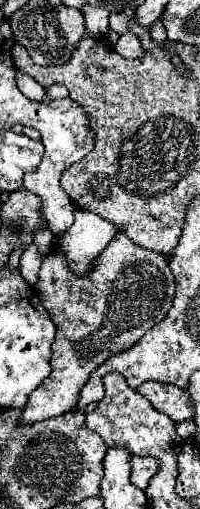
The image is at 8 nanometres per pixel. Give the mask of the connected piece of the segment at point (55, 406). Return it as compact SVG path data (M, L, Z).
M124 232L118 234L106 250L98 256L96 268L88 276L74 276L66 264L66 258L62 252L56 252L56 248L44 258L42 268L40 268L40 280L36 284L36 292L48 310L50 318L58 324L58 336L54 340L52 348L52 372L44 380L42 386L38 386L30 396L28 402L18 418L18 424L28 424L28 422L38 422L38 420L48 420L54 416L60 416L64 412L70 412L76 402L82 386L90 378L90 374L110 356L128 350L134 346L152 326L156 326L172 306L174 298L174 276L172 270L168 268L168 260L152 250L146 250L142 246L136 246Z

